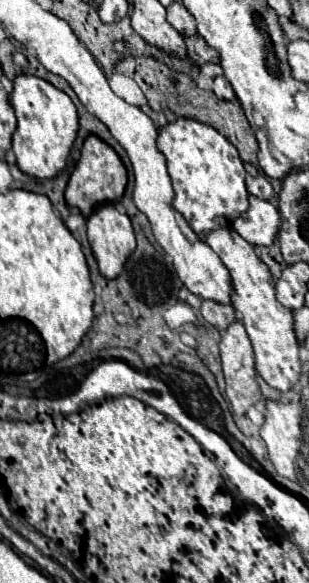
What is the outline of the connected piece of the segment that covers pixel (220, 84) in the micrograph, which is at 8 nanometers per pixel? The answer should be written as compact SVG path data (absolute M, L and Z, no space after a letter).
M221 75L221 77L215 77L215 87L213 87L213 91L215 91L215 95L221 97L221 99L233 99L233 97L235 97L229 81L227 81L223 75Z

